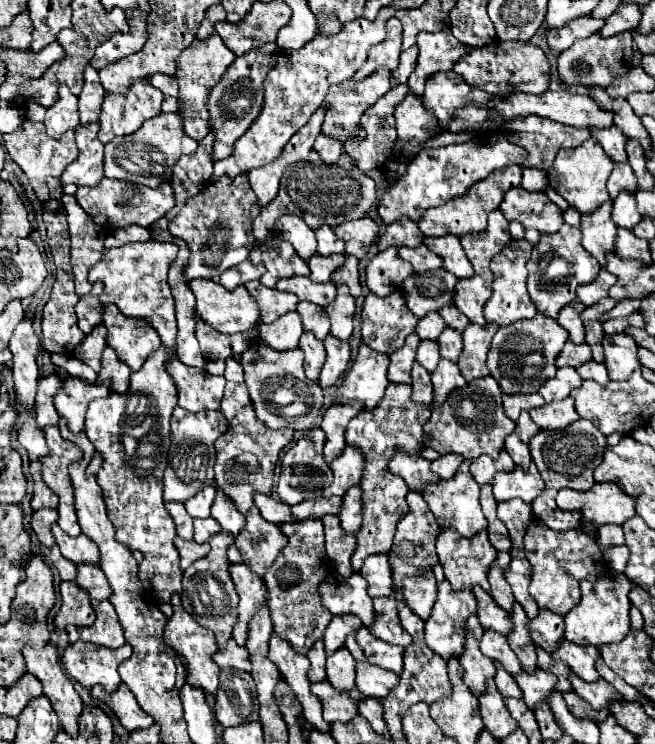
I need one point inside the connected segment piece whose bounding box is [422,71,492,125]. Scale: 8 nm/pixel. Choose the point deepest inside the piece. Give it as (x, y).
(444, 93)

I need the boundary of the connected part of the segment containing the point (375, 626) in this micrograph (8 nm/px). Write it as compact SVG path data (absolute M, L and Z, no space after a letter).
M394 595L376 597L374 599L374 613L376 613L374 623L368 629L376 639L386 641L390 645L400 645L400 647L408 647L412 643L412 637L400 625Z

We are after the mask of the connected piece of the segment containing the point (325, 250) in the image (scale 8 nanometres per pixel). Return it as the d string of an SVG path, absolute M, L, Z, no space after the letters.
M322 225L314 229L316 241L318 241L318 253L320 255L332 255L332 253L344 253L344 241L340 241L334 231L328 225Z

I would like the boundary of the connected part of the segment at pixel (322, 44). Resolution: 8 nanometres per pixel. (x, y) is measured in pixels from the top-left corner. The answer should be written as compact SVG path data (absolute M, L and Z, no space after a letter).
M398 3L388 5L380 9L374 21L360 17L356 21L346 23L344 29L332 37L316 35L302 49L286 51L284 55L280 55L276 67L264 79L264 109L260 117L250 125L250 129L240 137L240 141L234 143L232 155L214 163L214 177L220 175L236 177L244 171L274 161L282 153L282 147L290 141L290 137L302 125L306 125L310 115L324 103L328 89L336 83L346 81L348 77L352 79L354 73L364 65L368 49L384 41L386 35L384 25L390 17L394 17L398 7L400 7Z

